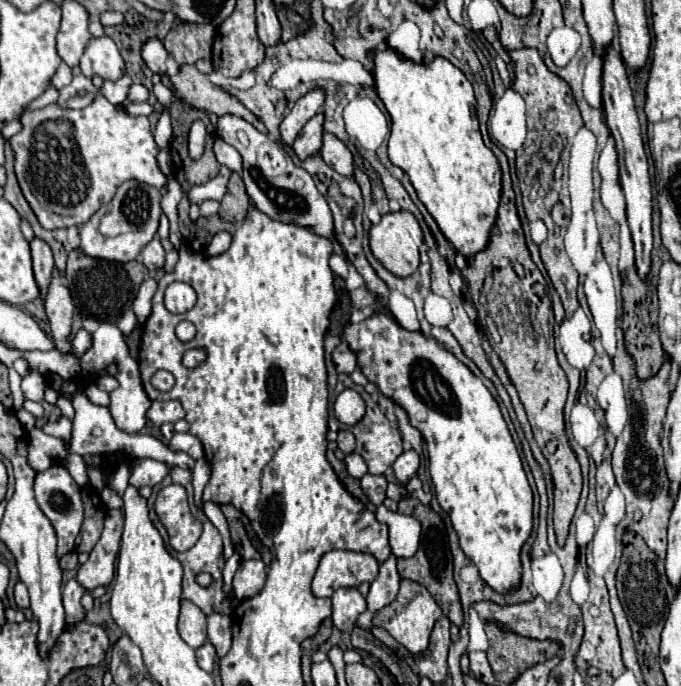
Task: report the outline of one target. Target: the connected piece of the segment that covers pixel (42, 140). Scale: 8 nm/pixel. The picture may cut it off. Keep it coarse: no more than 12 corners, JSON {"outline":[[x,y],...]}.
{"outline":[[98,95],[26,111],[10,139],[44,229],[116,187],[164,187],[148,117]]}

